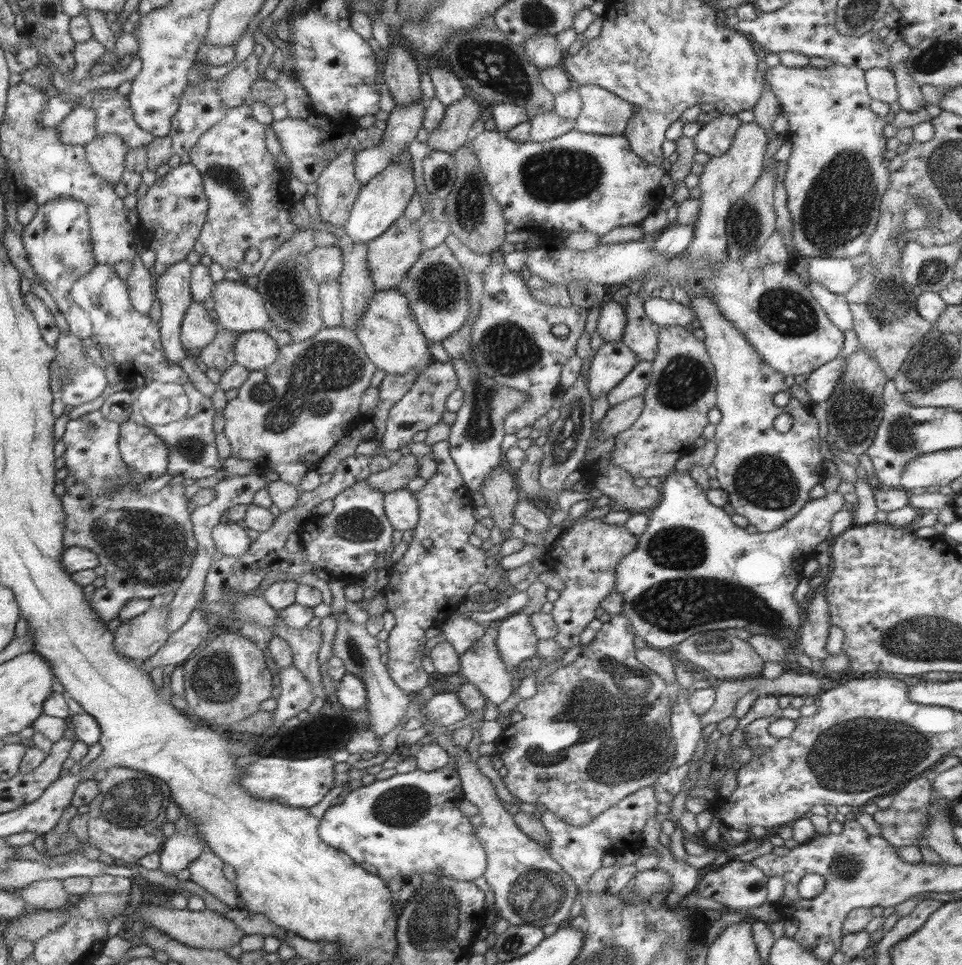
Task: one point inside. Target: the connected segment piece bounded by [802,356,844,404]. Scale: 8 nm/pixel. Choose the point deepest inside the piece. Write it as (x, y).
(820, 382)

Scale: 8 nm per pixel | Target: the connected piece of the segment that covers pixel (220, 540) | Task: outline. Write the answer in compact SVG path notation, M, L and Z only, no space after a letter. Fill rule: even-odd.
M227 521L217 523L211 531L213 546L218 555L242 556L251 546L246 528L241 523Z

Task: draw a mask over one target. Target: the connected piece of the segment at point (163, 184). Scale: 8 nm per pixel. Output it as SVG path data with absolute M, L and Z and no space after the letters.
M190 162L180 164L156 177L156 181L148 186L145 194L137 198L136 235L140 245L150 248L155 253L155 264L151 269L155 277L163 274L169 266L186 260L205 222L207 209L208 202L202 187L201 175Z

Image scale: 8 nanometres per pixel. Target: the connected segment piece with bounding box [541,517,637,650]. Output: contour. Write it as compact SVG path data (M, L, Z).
M603 517L586 521L581 518L560 535L557 544L542 549L541 559L563 582L563 590L551 603L550 615L558 630L553 640L567 650L579 645L579 634L595 618L595 608L615 591L617 565L637 547L637 537L623 525L608 523Z

